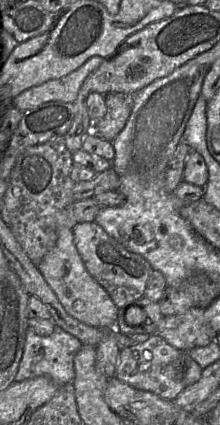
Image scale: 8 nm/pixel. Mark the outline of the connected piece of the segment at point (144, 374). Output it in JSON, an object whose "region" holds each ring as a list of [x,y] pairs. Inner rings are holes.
{"region":[[[151,334],[144,342],[120,350],[115,376],[136,389],[174,400],[185,388],[183,353],[164,338]]]}

